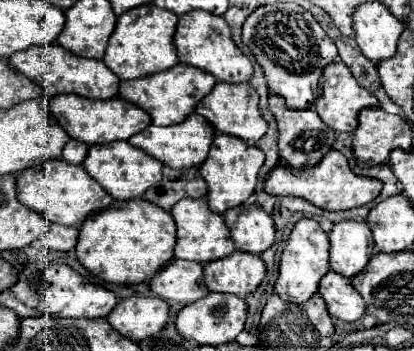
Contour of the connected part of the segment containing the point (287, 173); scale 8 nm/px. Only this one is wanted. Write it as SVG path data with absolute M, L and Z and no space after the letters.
M331 150L315 168L307 170L293 170L289 166L277 166L271 170L271 174L265 180L265 192L271 196L297 196L303 198L323 210L339 212L339 210L351 210L357 206L363 206L371 200L375 200L381 192L379 180L375 178L363 178L351 172L347 158L339 150Z

